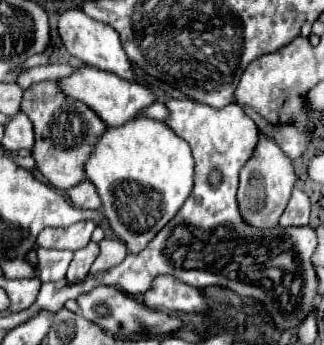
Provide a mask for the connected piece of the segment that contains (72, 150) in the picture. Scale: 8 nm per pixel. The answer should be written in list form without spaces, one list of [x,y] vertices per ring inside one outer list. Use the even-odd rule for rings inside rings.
[[[44,80],[28,88],[22,98],[22,112],[34,122],[36,144],[34,144],[32,156],[38,164],[38,170],[44,174],[44,178],[58,190],[68,190],[84,182],[86,180],[84,164],[88,162],[98,138],[108,130],[106,122],[86,104],[68,98],[62,92],[62,86],[58,84],[58,80]],[[54,114],[56,114],[56,142],[52,134]]]

